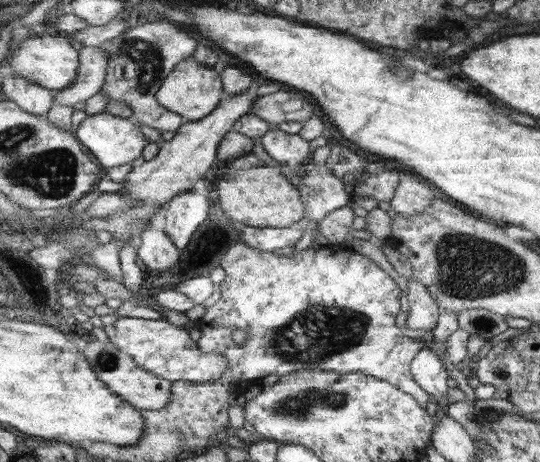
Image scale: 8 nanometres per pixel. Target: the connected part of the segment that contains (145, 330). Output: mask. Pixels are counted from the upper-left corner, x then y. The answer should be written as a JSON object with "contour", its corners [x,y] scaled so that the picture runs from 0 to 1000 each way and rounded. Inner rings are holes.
{"contour":[[[228,686],[202,703],[191,706],[206,742],[219,747],[220,755],[243,766],[248,779],[270,801],[280,801],[287,812],[309,818],[313,825],[343,825],[344,829],[387,829],[413,816],[422,797],[422,777],[409,764],[380,762],[370,755],[365,738],[341,708],[324,706],[309,693],[257,690],[250,686]]]}

